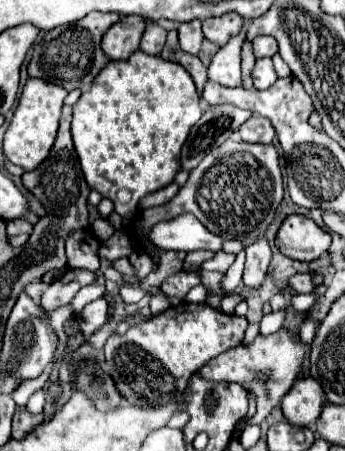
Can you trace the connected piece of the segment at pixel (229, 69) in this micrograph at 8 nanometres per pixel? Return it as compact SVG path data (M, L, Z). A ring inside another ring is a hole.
M245 20L241 32L233 36L225 46L219 48L219 52L211 58L209 66L209 78L221 86L237 88L241 86L241 44L247 36L251 20Z

